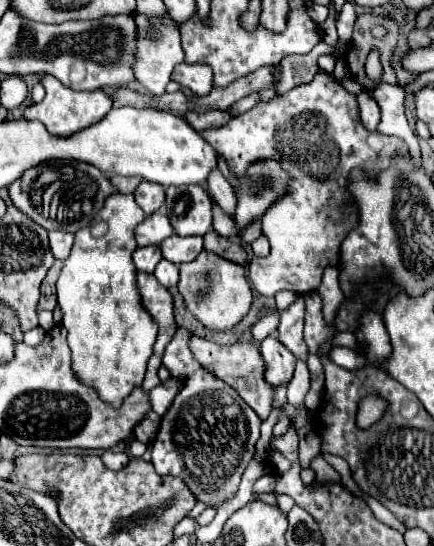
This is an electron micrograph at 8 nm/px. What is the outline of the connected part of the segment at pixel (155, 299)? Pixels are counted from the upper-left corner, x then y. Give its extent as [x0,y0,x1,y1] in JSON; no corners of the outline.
[138,273,176,393]

